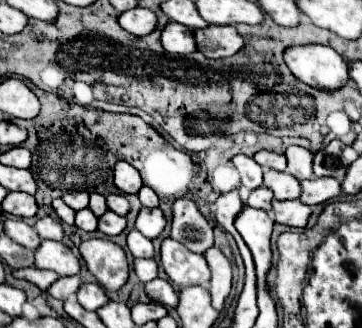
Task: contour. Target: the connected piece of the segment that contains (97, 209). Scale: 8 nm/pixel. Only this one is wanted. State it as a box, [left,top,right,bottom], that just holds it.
[88,192,108,216]

